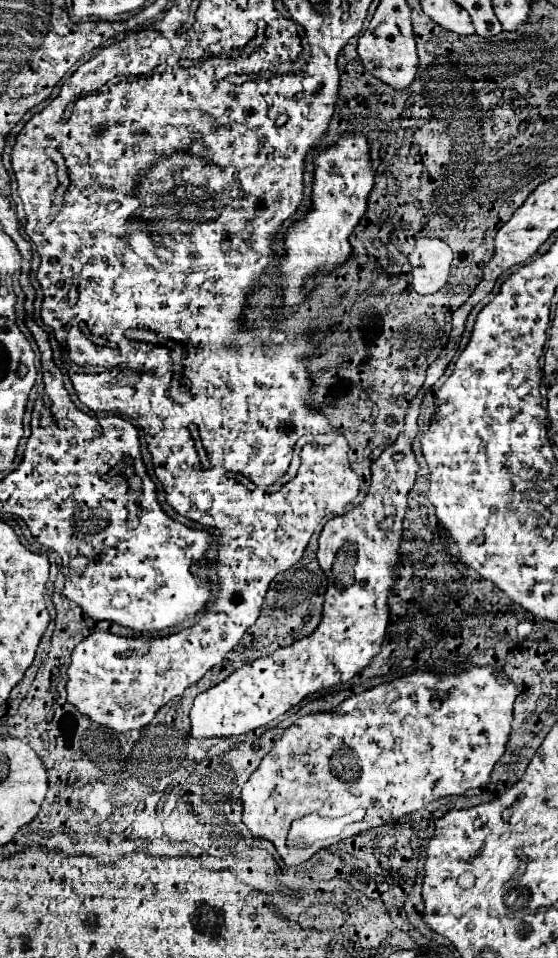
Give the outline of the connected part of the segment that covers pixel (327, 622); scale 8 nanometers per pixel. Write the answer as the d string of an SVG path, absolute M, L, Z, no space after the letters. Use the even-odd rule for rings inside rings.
M392 446L392 448L384 450L384 454L372 464L370 492L366 494L362 504L358 504L358 508L354 508L338 518L332 518L322 528L322 534L318 540L318 544L320 544L318 564L326 574L328 588L324 594L324 610L322 610L322 620L320 620L318 628L310 636L294 642L292 646L278 648L274 654L258 658L252 664L238 668L224 682L198 694L194 700L194 706L190 710L190 722L192 722L190 734L194 738L198 738L198 740L214 738L214 736L226 738L226 736L238 736L238 734L256 730L260 726L266 726L272 720L276 720L278 716L286 714L292 706L300 704L306 696L352 680L380 652L380 644L384 640L388 618L390 618L388 598L392 594L392 588L396 582L396 570L400 566L398 548L402 542L402 520L404 520L404 512L408 506L406 500L408 500L410 488L416 482L416 472L418 472L418 462L408 460L412 456L414 454L408 448ZM252 686L256 686L258 690L254 692Z

